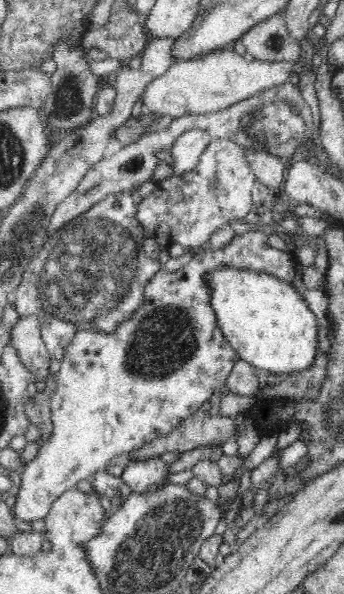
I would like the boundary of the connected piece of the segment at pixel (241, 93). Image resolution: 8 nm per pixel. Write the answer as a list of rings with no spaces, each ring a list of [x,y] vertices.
[[[228,47],[193,60],[173,63],[161,76],[147,84],[141,100],[143,106],[153,109],[157,115],[171,116],[174,120],[185,114],[218,111],[257,93],[269,92],[290,81],[291,74],[298,71],[295,61],[260,61],[239,56]]]

